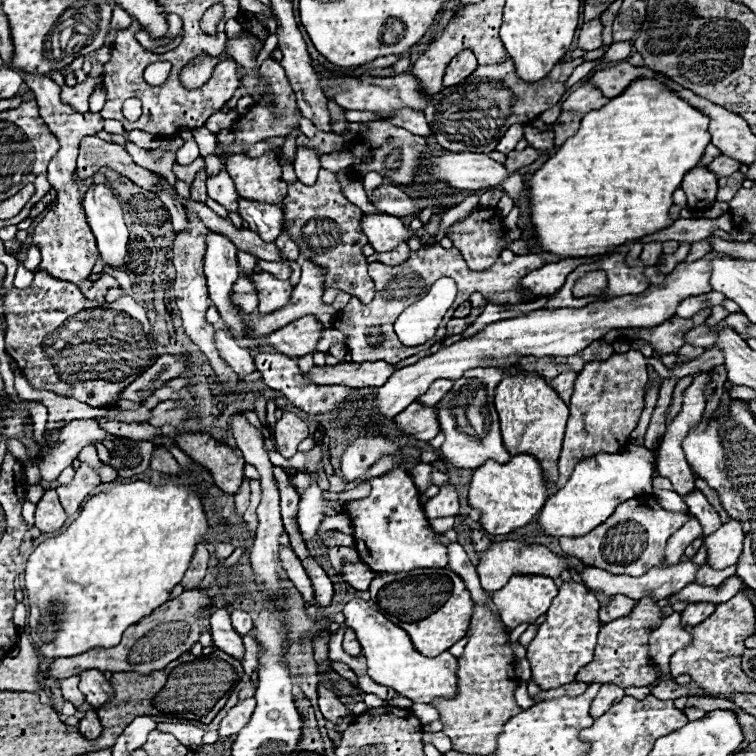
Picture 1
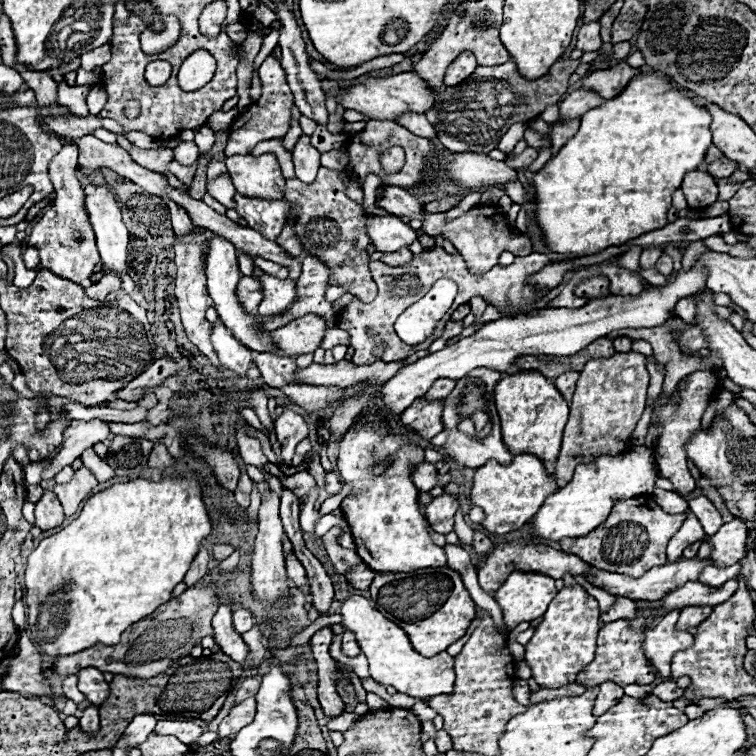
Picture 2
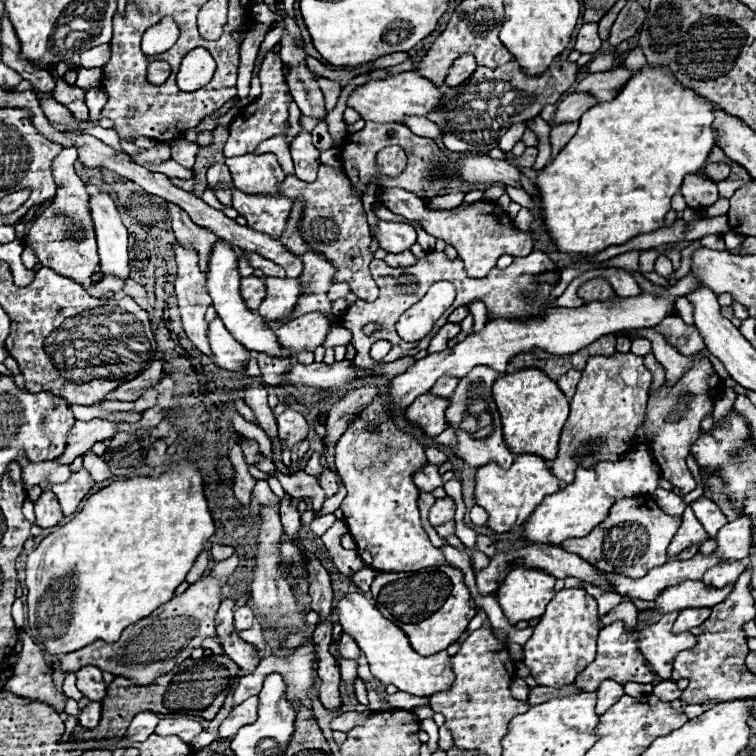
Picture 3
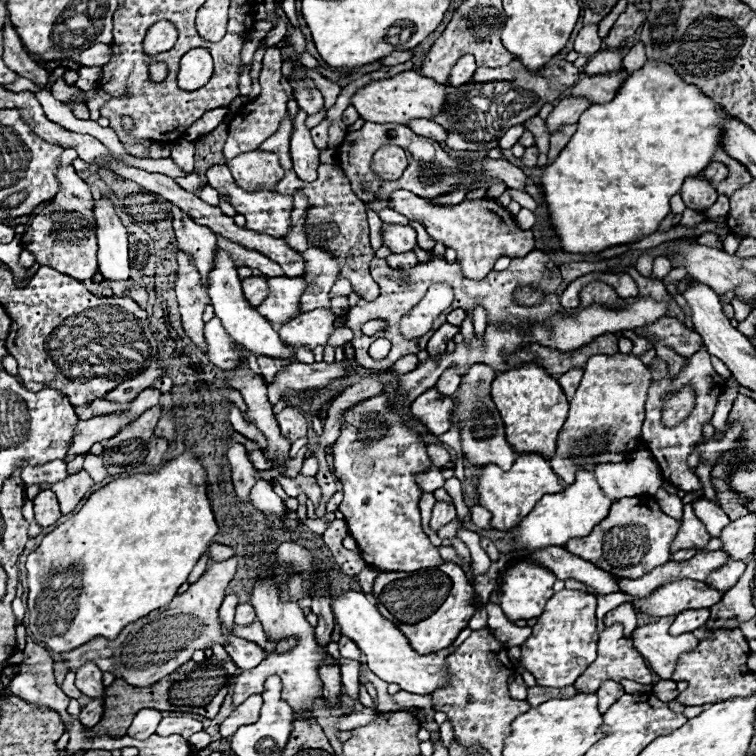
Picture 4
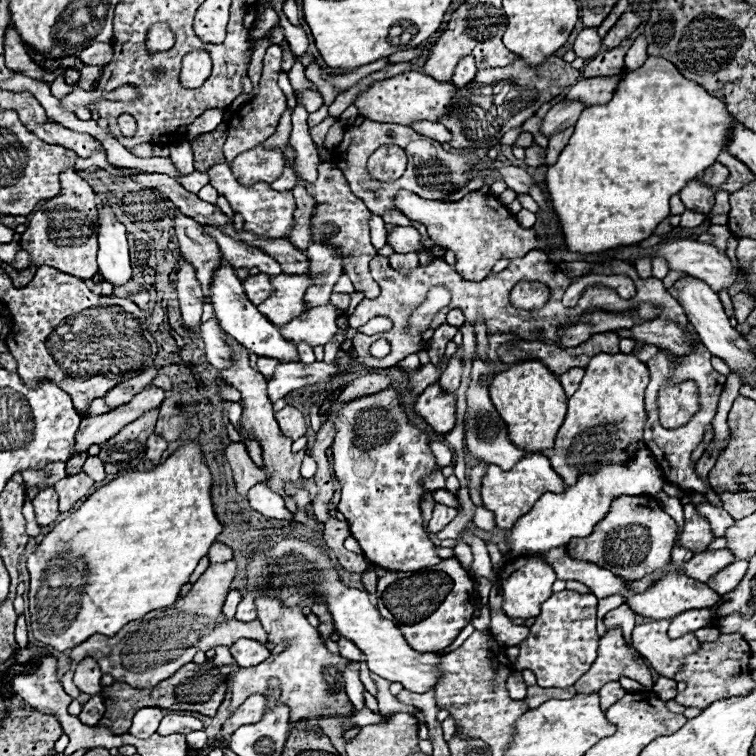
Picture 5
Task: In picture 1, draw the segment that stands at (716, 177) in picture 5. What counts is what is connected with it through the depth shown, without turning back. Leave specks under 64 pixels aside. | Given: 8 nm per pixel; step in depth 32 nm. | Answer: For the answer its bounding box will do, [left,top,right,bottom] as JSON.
[708,154,742,176]

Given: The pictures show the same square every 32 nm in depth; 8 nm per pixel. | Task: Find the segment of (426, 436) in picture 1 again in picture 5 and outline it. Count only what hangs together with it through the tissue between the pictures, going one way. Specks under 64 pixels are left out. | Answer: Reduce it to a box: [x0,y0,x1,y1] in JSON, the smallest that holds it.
[414,384,456,434]

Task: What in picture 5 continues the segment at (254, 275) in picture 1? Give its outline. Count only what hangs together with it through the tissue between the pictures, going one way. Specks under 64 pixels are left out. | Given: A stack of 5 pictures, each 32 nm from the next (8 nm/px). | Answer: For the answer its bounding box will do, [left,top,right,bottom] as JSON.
[258,274,310,326]

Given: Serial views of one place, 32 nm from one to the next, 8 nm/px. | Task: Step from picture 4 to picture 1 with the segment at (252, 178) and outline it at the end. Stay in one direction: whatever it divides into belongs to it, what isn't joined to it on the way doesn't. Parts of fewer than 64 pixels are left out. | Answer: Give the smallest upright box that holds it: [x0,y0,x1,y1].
[226,150,288,202]

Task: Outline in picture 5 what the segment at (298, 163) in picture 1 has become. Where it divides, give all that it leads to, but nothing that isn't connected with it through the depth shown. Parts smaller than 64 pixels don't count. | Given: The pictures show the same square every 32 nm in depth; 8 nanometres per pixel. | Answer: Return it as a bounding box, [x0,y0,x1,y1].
[290,102,320,182]

